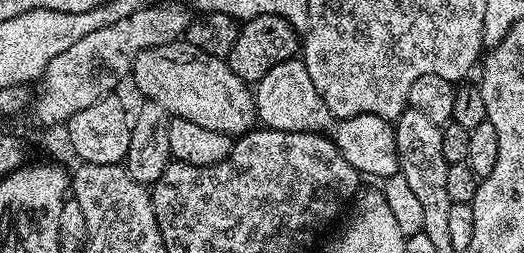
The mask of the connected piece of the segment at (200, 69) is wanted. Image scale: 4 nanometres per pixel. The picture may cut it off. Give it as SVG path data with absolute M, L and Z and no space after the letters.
M185 40L139 52L134 61L133 78L143 99L160 104L167 115L192 120L192 124L212 128L212 132L241 136L255 129L258 122L254 90L232 72L229 61L208 56Z

